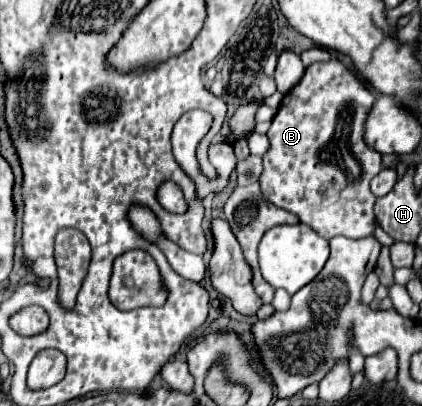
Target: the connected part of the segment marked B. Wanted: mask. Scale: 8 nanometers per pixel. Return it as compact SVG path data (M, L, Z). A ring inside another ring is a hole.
M339 60L315 62L311 64L299 84L285 94L281 100L279 112L273 118L271 130L267 132L271 140L271 148L263 156L263 172L259 178L263 196L275 204L277 208L285 208L299 216L299 220L311 226L319 236L347 236L347 238L365 238L373 234L375 214L373 204L375 196L369 190L371 178L381 170L381 154L367 148L363 140L365 120L369 110L373 108L373 92L367 84L357 78L347 66ZM337 116L339 116L339 164L337 164Z

